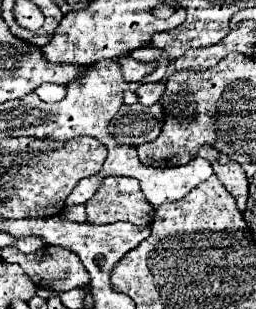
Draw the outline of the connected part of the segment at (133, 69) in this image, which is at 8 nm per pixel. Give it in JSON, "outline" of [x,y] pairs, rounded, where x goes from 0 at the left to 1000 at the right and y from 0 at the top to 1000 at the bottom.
{"outline":[[[504,175],[465,188],[465,220],[480,239],[488,265],[543,265],[551,252],[586,239],[609,217],[605,204],[566,207],[527,188],[512,188]]]}

